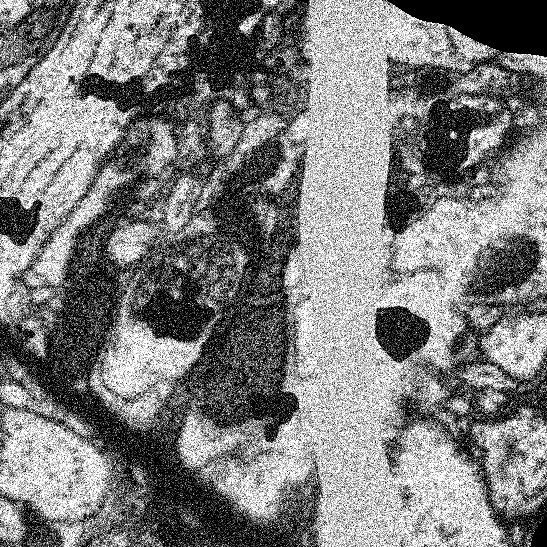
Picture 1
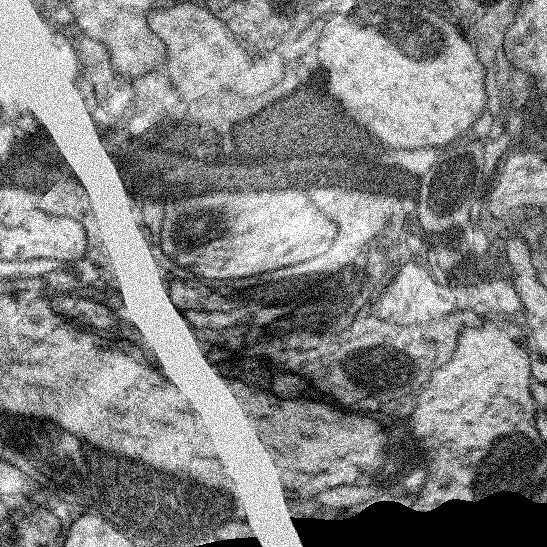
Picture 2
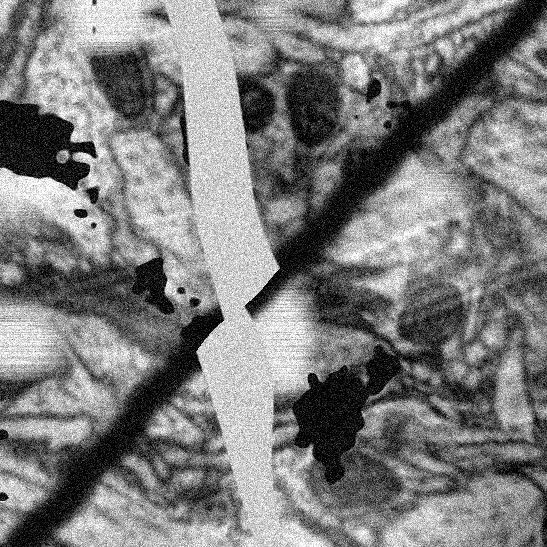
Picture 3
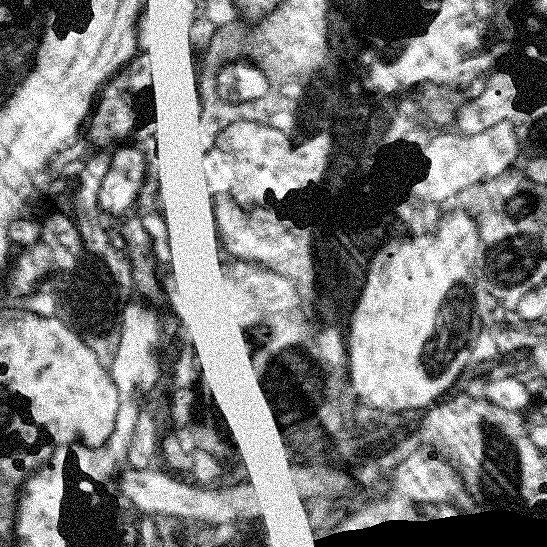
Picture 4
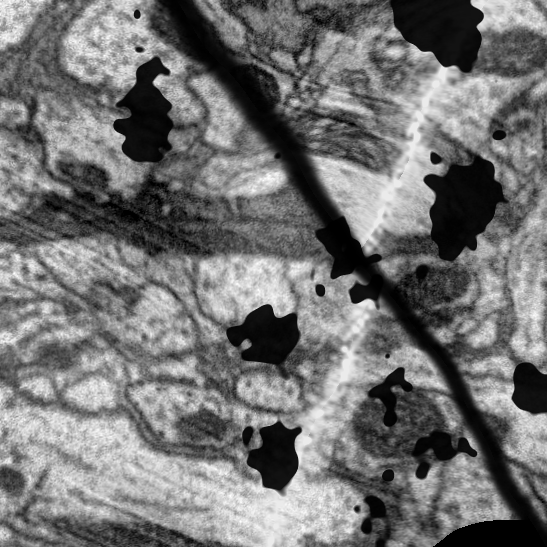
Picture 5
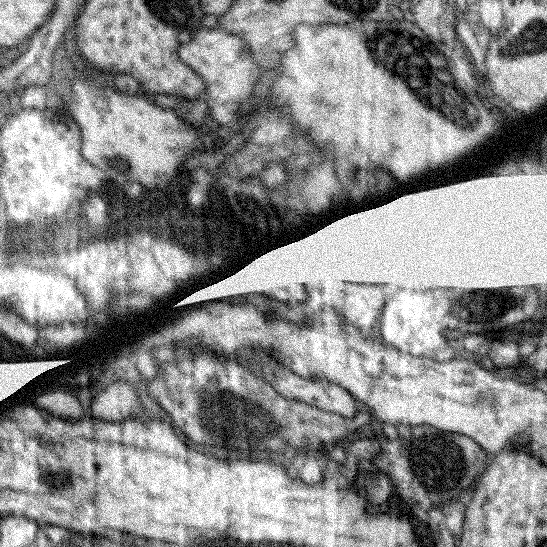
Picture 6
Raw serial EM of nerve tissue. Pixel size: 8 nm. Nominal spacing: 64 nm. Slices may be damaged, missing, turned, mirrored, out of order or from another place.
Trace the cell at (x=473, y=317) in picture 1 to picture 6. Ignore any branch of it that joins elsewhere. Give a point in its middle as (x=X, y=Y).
(x=216, y=2)

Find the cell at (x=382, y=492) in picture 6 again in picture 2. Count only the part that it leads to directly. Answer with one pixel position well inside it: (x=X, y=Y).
(x=288, y=385)

